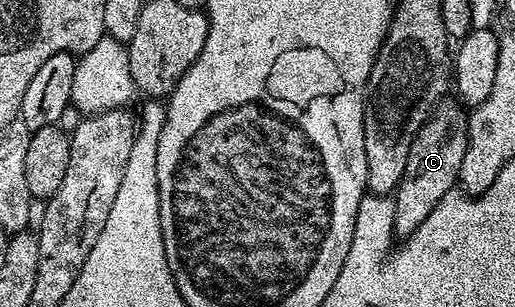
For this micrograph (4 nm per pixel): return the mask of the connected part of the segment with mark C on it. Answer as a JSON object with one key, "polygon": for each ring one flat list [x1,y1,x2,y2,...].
{"polygon":[[447,99,436,105,426,125,421,127,417,139,413,139,413,147,409,147,405,175,393,194,396,238,410,237,417,227,421,227,421,223,425,223,425,219,429,219,429,211,433,211,433,207,437,207,437,203,441,203,441,199,445,199,445,195,456,188,467,150,468,114,462,104,452,101]]}

